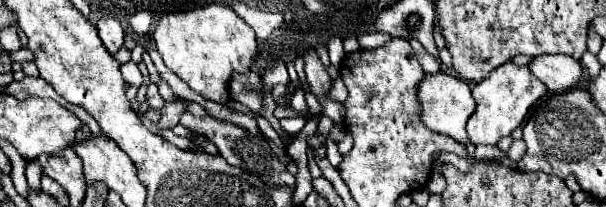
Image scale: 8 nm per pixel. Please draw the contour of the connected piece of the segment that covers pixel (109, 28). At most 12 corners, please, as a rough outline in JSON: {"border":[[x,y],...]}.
{"border":[[114,16],[98,20],[96,28],[106,50],[116,54],[124,30]]}

